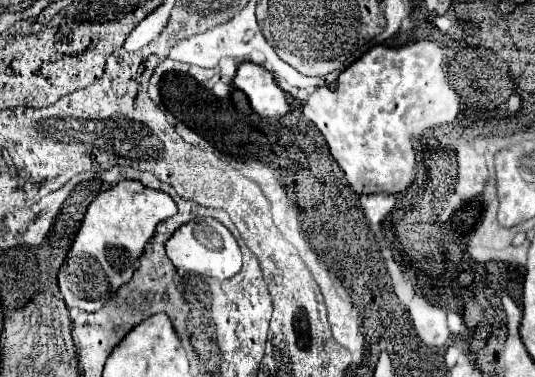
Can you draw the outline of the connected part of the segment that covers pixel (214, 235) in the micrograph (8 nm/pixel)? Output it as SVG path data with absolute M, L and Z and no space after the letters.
M205 218L205 220L195 220L185 226L181 226L167 242L167 256L175 264L175 268L181 268L185 272L217 278L217 280L227 280L233 278L241 270L241 250L233 234L217 220Z

